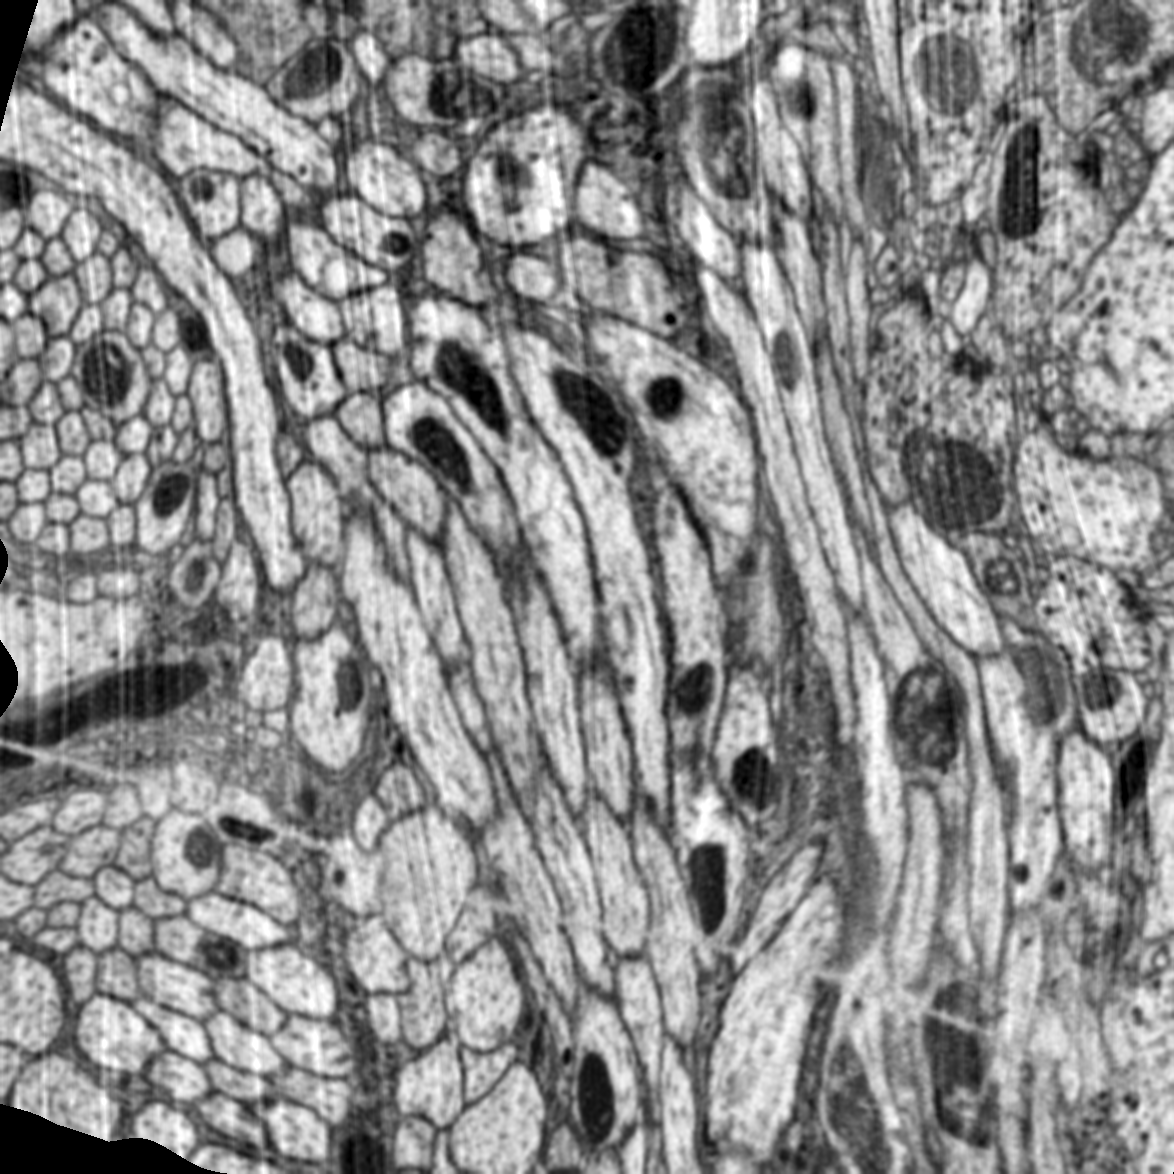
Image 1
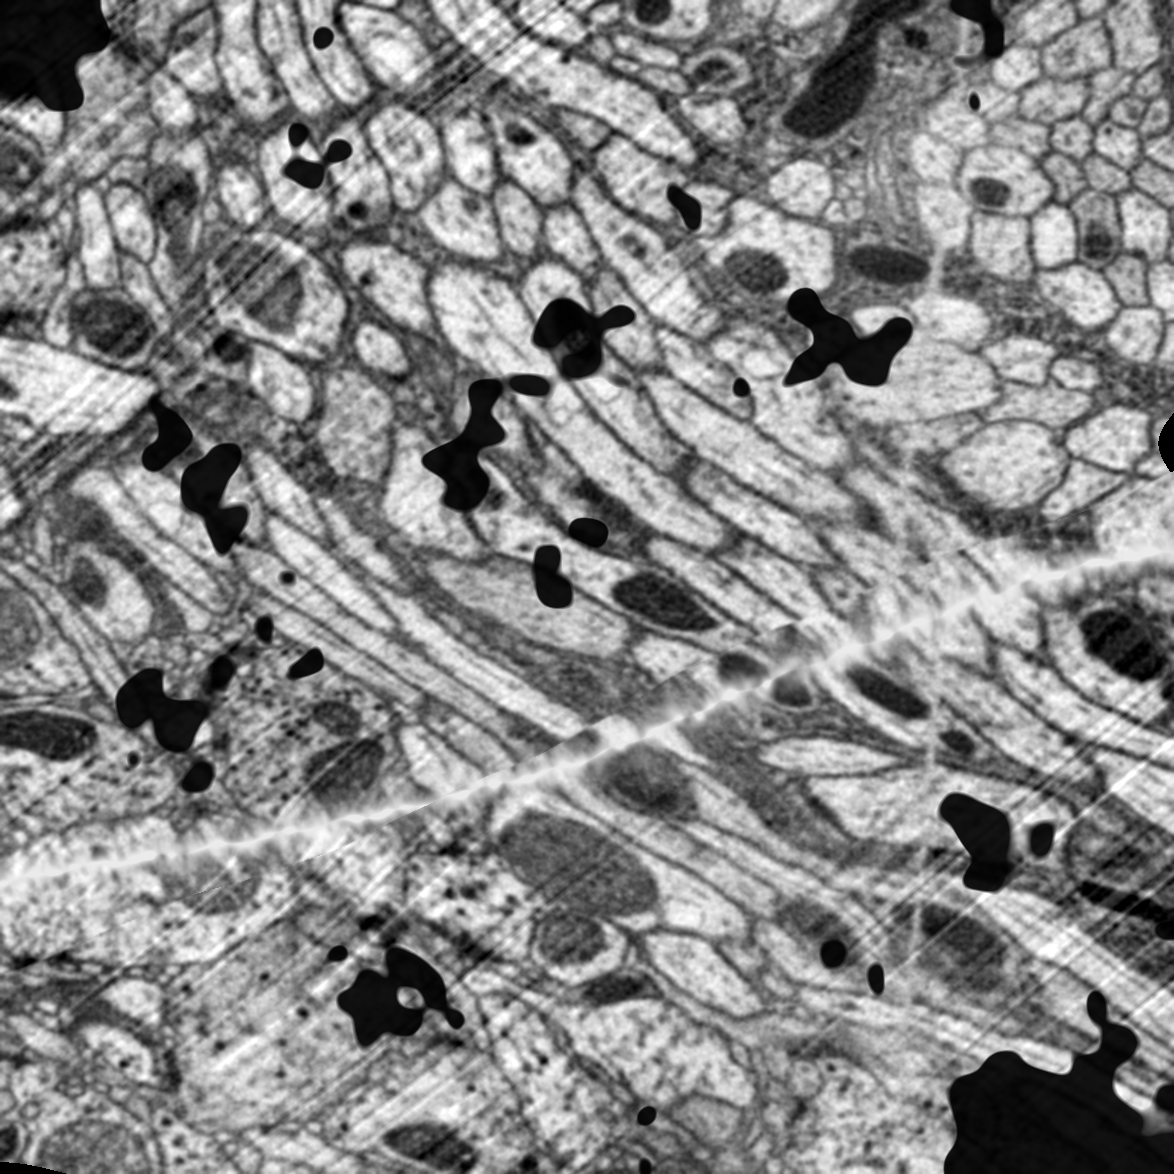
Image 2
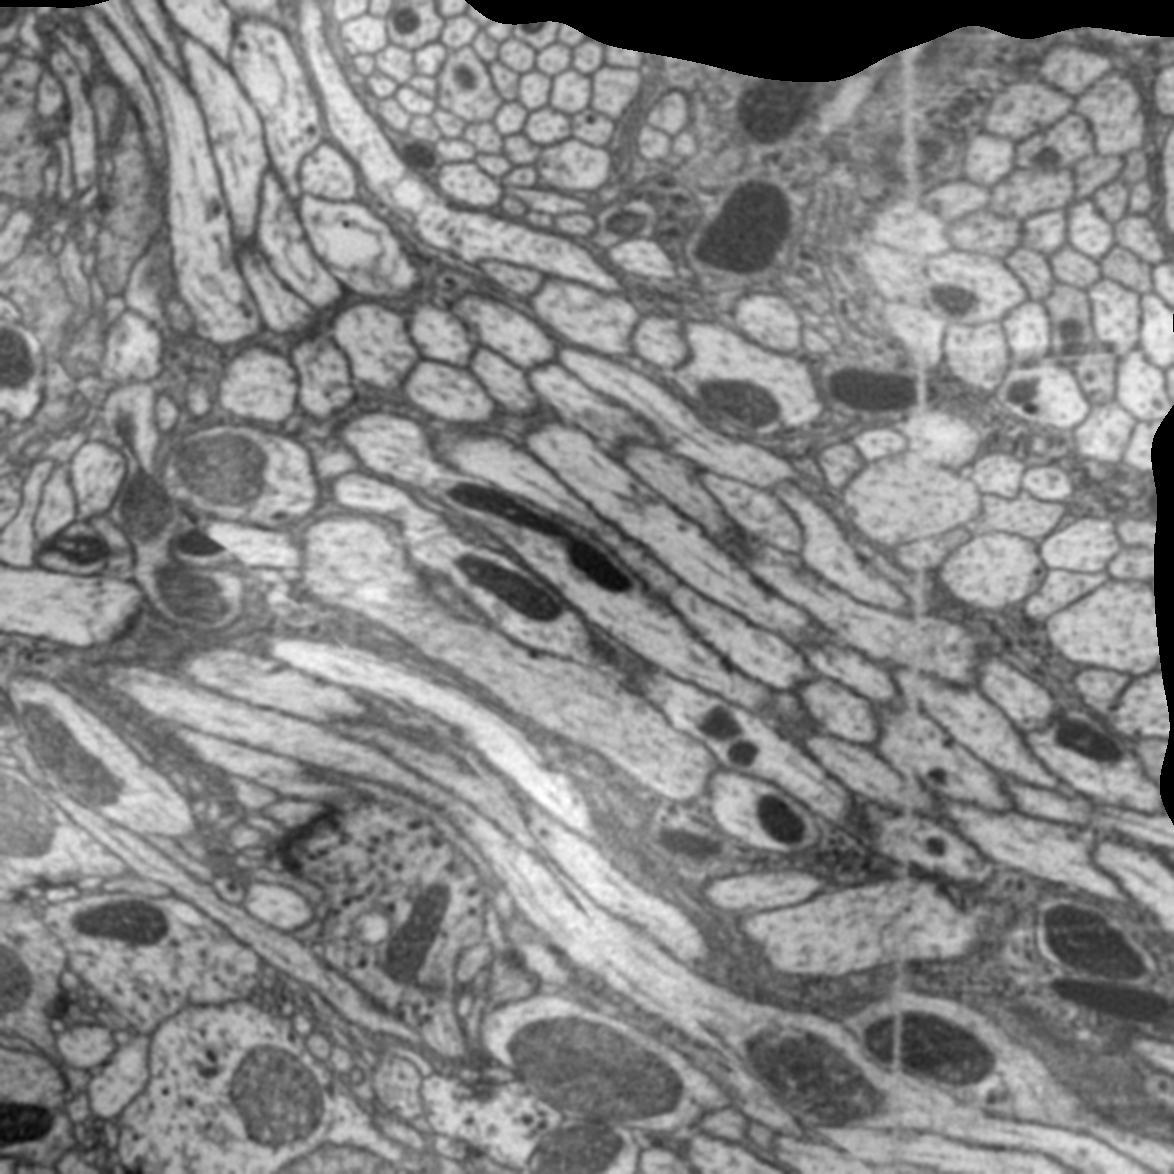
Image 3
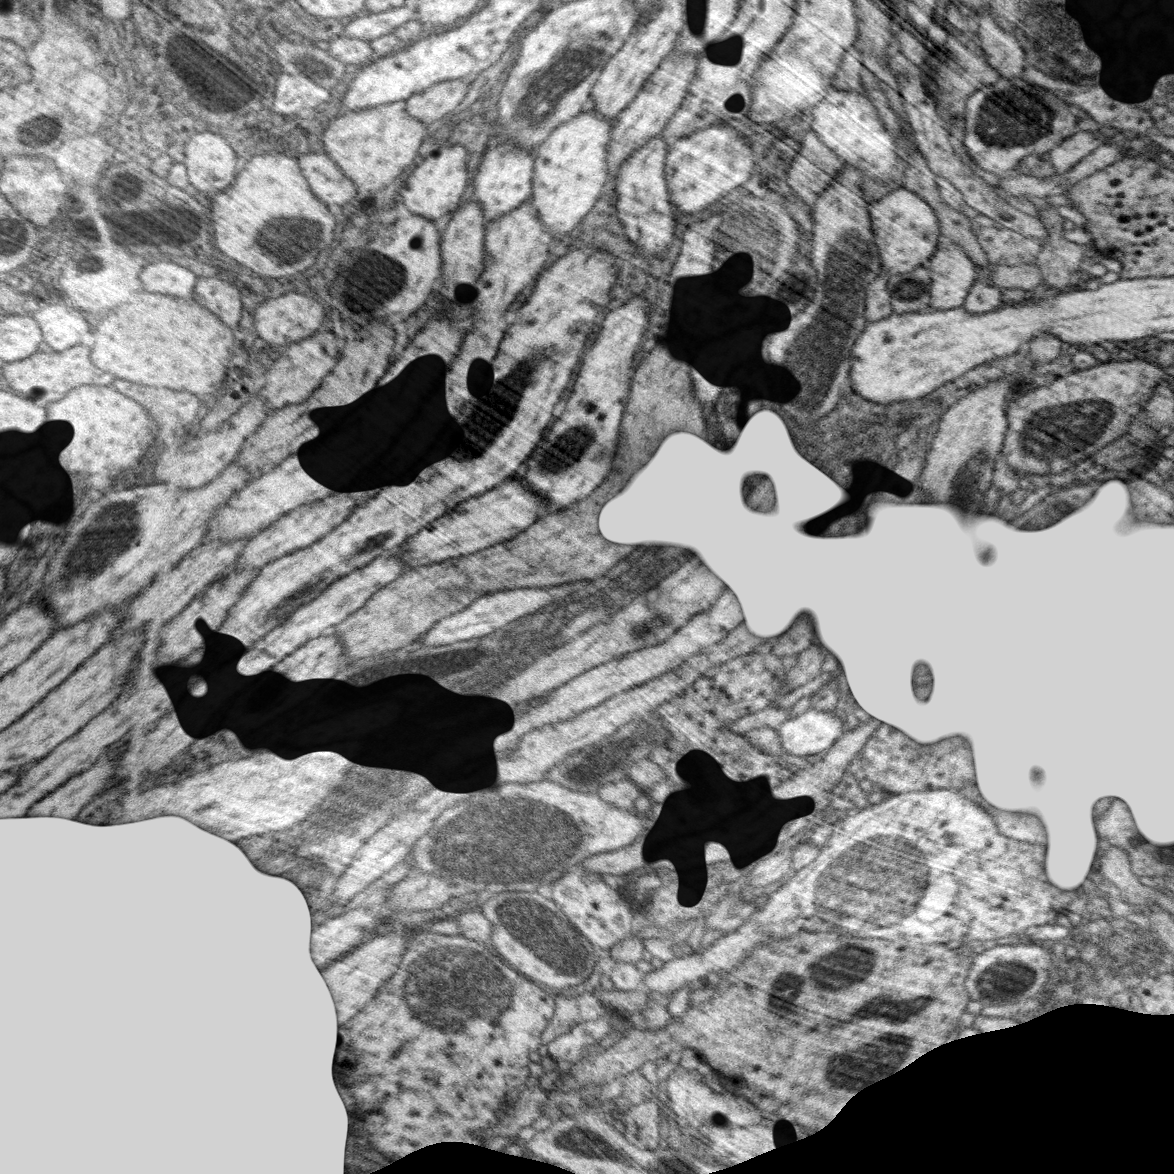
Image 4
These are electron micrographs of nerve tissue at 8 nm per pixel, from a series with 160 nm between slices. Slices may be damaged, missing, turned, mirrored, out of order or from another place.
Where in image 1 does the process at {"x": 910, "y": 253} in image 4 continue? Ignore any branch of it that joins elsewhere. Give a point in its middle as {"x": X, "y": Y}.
{"x": 487, "y": 54}

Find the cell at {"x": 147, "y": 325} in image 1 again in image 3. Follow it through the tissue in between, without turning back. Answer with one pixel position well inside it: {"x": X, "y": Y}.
{"x": 414, "y": 102}

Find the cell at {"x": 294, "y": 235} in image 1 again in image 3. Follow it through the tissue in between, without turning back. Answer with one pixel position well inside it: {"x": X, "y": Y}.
{"x": 375, "y": 337}

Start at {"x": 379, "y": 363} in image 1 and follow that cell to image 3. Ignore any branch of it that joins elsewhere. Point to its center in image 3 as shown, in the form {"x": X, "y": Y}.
{"x": 505, "y": 380}

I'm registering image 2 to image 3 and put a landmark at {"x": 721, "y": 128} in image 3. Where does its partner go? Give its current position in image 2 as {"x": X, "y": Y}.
{"x": 824, "y": 0}

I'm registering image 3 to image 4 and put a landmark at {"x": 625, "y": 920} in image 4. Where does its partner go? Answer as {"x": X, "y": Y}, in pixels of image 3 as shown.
{"x": 483, "y": 1126}

